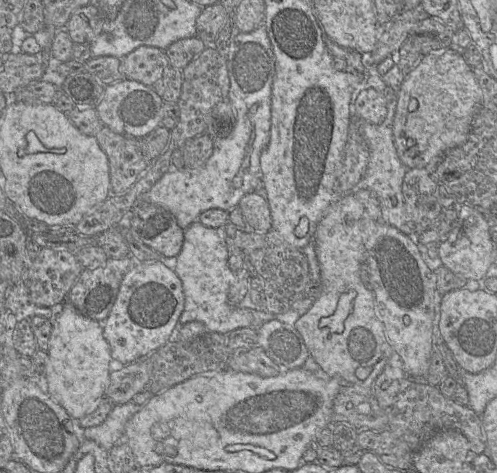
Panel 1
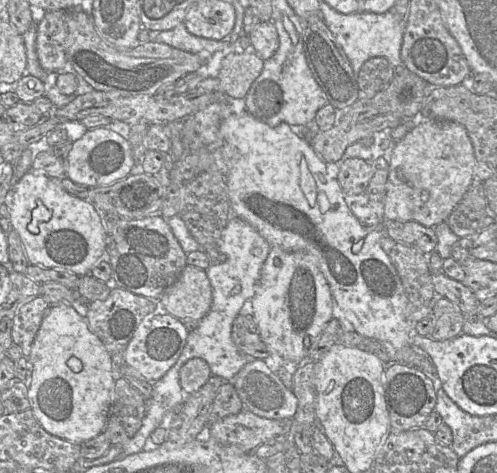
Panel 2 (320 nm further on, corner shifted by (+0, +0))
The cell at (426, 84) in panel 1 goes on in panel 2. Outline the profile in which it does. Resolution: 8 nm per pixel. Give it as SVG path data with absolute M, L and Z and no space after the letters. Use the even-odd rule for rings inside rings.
M417 119L409 132L396 142L391 154L384 202L384 219L398 222L415 221L432 228L442 222L446 223L447 217L471 185L474 172L473 145L462 125L453 121Z

